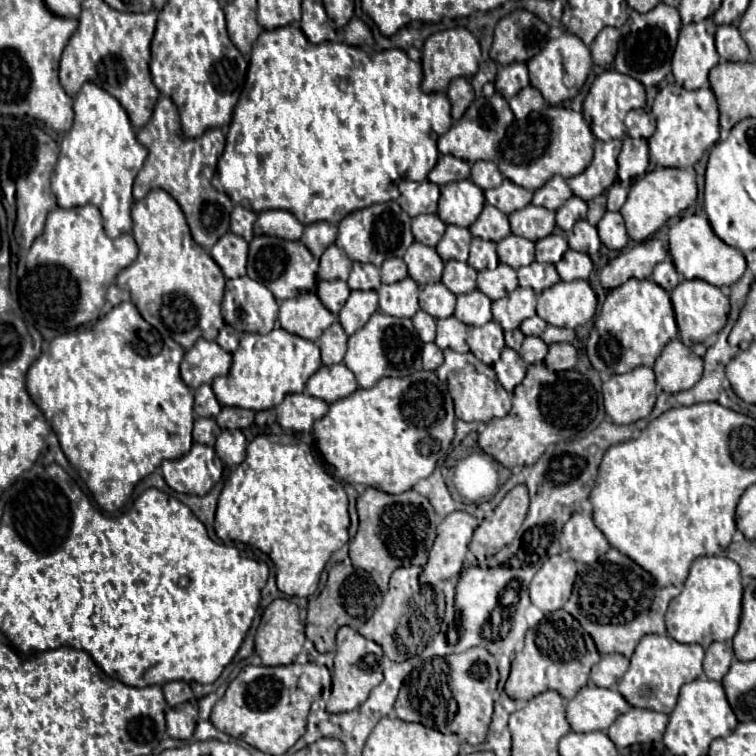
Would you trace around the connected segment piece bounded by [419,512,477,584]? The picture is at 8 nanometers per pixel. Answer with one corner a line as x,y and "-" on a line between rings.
451,512
437,526
437,538
429,552
429,562
419,576
421,584
437,584
463,570
467,546
475,528
477,518
467,512

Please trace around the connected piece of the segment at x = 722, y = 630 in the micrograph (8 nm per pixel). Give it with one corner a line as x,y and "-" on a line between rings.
701,556
693,562
689,578
677,598
671,600
665,614
667,634
683,644
699,644
707,648
717,640
731,640
739,626
743,584
735,562
725,556

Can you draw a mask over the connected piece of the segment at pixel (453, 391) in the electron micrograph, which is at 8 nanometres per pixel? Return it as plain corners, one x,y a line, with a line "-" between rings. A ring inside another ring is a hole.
445,350
445,362
435,370
439,380
447,386
453,402
455,402
455,416
465,420
465,422
489,422
491,418
505,416
511,410
510,392
503,390
499,386
499,380
493,372
491,366
483,364
477,360
471,352
455,352
455,350

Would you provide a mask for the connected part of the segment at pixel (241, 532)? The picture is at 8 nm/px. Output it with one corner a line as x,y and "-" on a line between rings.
259,434
247,446
247,458
231,472
219,496
215,532
265,552
277,568
277,588
287,596
311,596
317,590
319,574
333,552
349,540
348,497
343,486
319,466
311,448
293,434

